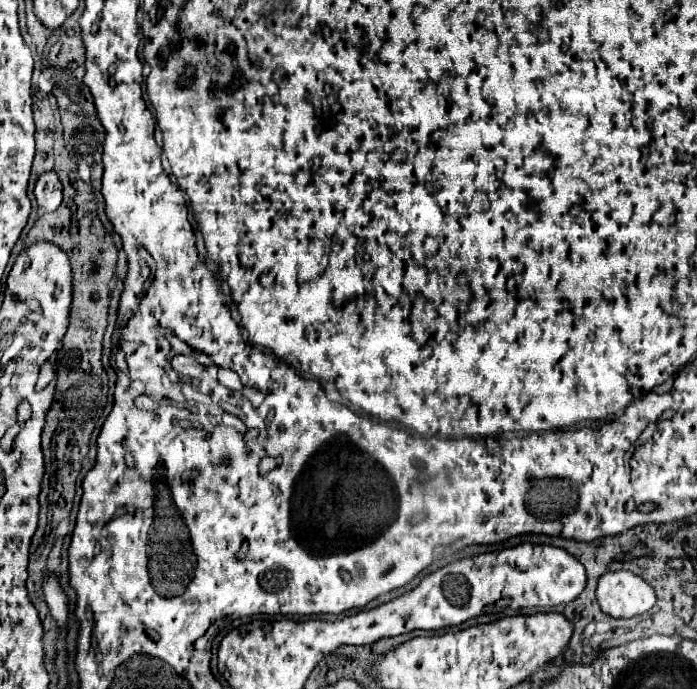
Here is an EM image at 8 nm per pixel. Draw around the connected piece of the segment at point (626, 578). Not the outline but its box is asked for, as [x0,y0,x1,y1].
[596,570,656,618]

